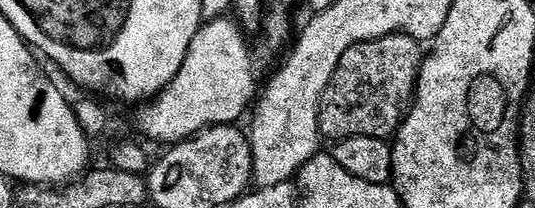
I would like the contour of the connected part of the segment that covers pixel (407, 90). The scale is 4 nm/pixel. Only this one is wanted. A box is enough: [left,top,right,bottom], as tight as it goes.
[318,32,423,142]

